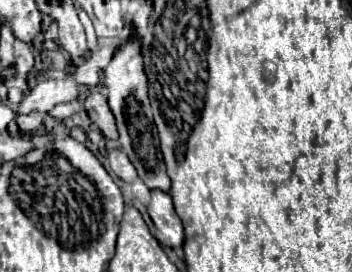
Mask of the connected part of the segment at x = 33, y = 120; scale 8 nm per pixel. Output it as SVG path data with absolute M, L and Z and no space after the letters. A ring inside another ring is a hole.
M30 112L26 116L18 116L16 118L16 124L20 128L20 132L34 132L40 124L42 124L42 114L40 112Z

